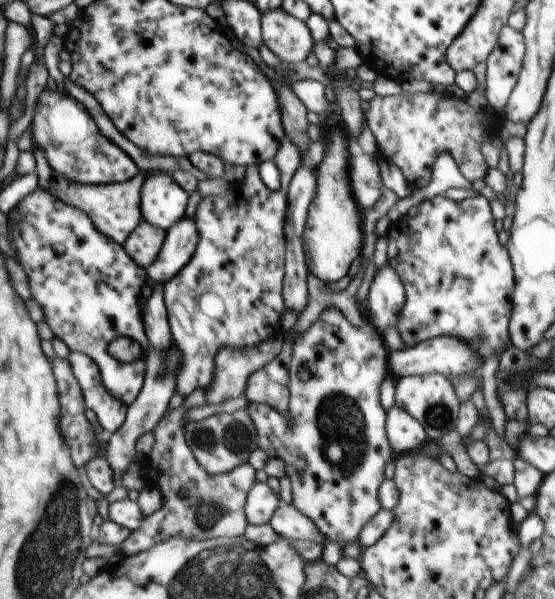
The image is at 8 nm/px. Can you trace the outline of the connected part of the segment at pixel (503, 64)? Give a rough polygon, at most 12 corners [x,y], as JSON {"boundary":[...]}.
{"boundary":[[503,26],[486,60],[488,104],[503,110],[523,68],[525,38]]}

